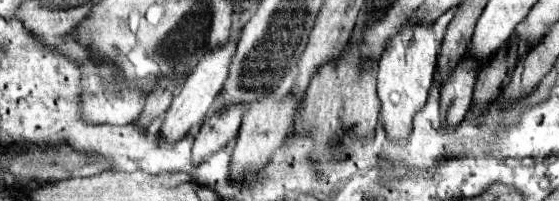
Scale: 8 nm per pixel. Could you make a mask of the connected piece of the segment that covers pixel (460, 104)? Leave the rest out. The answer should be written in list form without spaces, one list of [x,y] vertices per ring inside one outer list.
[[[463,61],[453,71],[451,79],[447,83],[443,83],[443,87],[441,87],[441,117],[443,117],[443,123],[447,127],[455,127],[455,125],[459,125],[463,121],[463,117],[469,111],[469,105],[471,105],[473,85],[475,85],[475,73],[471,71],[471,63],[469,61]]]

